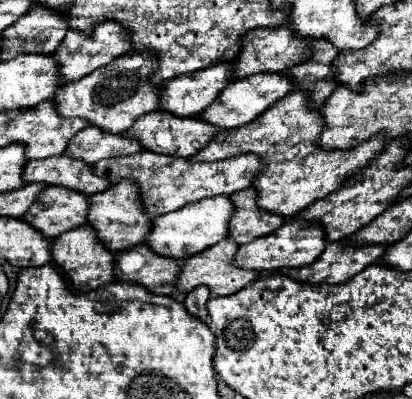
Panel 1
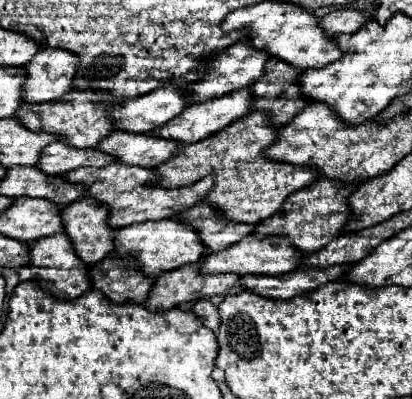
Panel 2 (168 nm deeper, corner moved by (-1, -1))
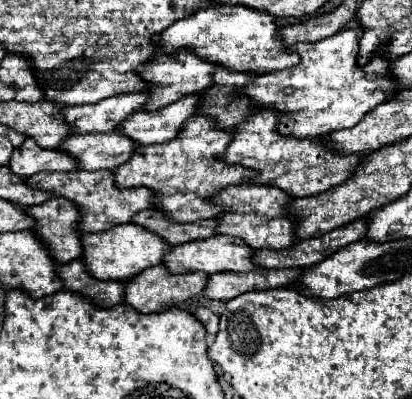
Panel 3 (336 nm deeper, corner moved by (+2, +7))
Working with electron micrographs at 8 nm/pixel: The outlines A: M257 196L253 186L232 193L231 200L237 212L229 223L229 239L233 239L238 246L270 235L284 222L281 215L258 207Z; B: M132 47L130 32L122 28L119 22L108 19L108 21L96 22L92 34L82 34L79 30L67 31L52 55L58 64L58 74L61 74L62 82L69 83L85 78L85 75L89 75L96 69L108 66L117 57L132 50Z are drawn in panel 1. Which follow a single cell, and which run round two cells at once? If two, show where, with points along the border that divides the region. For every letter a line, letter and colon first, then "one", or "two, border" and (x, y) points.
A: one
B: one

